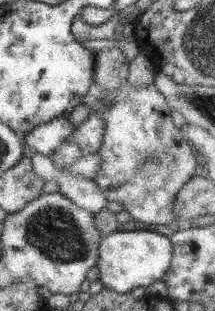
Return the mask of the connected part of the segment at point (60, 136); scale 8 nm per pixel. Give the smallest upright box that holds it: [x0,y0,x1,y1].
[24,115,73,157]

